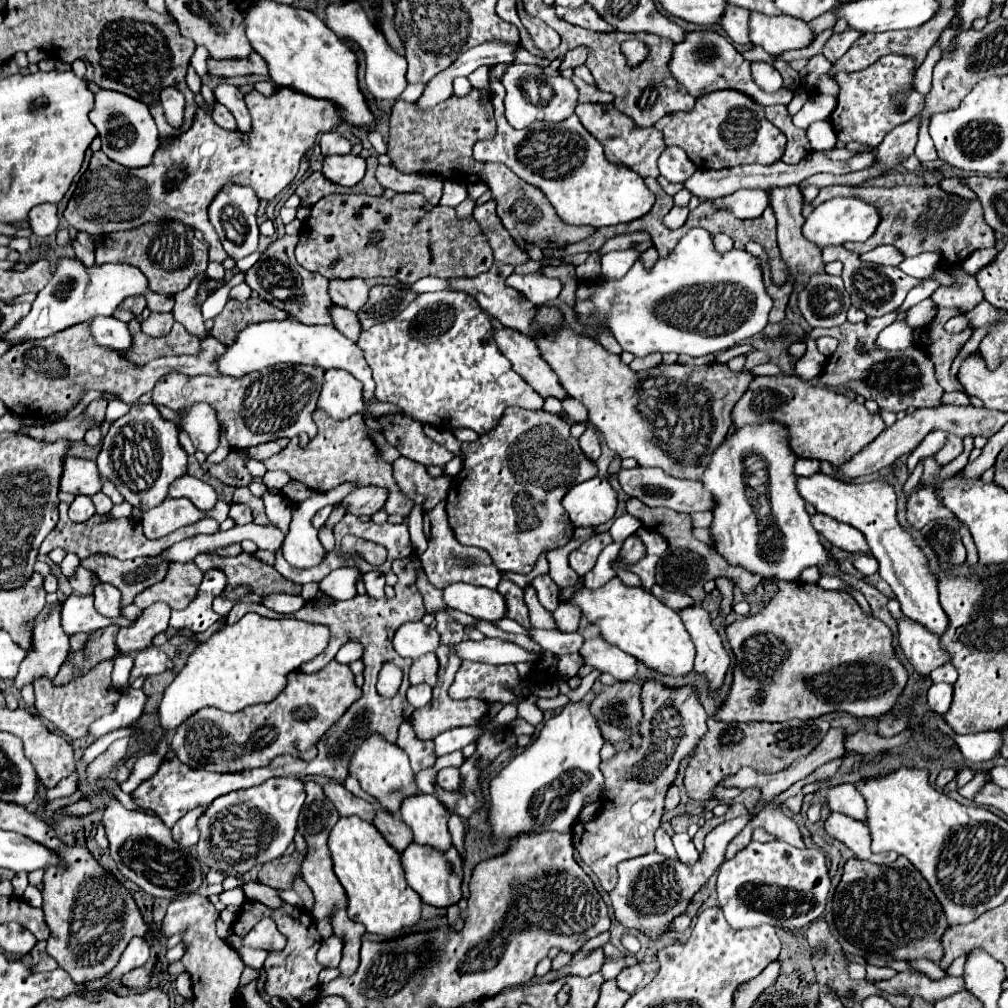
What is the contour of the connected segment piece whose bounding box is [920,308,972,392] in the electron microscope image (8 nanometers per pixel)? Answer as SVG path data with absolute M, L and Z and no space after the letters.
M940 308L938 316L926 326L930 342L928 344L920 344L926 354L930 356L930 360L936 366L936 380L938 384L944 388L944 392L956 392L962 390L962 384L950 376L950 366L954 362L954 358L958 356L958 350L968 342L972 330L966 328L964 332L958 334L950 334L944 330L944 324L948 318L956 316L956 308Z

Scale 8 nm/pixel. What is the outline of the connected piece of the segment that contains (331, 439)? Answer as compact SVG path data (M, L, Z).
M316 410L314 422L318 426L316 438L312 438L306 446L300 446L298 438L292 438L282 452L278 452L276 456L270 456L264 462L266 468L284 470L290 474L292 480L296 480L316 492L328 492L344 482L354 482L354 484L358 484L358 488L380 486L380 488L388 490L388 498L384 504L384 510L388 514L400 514L400 516L410 514L414 502L408 500L408 496L404 496L400 492L400 486L396 484L396 480L392 476L392 464L384 462L380 458L380 452L378 452L374 440L366 434L362 414L354 414L346 420L332 420L326 412Z

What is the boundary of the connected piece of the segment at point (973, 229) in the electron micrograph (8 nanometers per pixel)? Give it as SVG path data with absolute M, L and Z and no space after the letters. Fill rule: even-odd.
M838 185L820 189L818 196L810 203L813 206L838 196L858 196L865 202L880 208L882 222L876 234L866 242L852 242L852 252L864 254L882 244L896 246L904 256L916 256L922 252L938 252L940 266L952 268L980 248L996 246L994 230L984 222L982 206L978 198L964 200L956 194L944 192L939 185L896 186L896 188L860 187ZM960 202L960 204L958 204Z

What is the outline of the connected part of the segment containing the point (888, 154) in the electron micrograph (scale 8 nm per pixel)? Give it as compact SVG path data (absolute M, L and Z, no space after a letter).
M912 118L910 122L896 126L878 146L876 162L866 170L852 172L846 176L838 176L840 184L860 184L868 178L876 178L882 172L898 168L900 162L914 152L916 142L918 142L918 128L920 128L918 118Z

